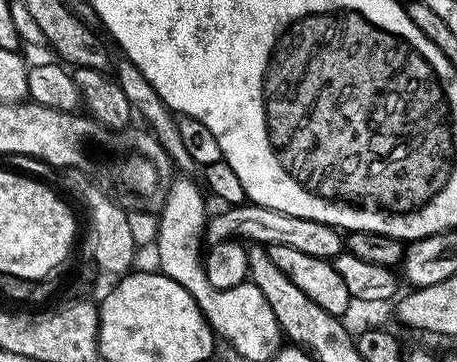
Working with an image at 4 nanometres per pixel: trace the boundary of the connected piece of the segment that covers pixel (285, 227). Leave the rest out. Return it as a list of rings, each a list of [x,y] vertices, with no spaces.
[[[248,201],[224,208],[221,213],[213,213],[207,220],[204,230],[204,242],[208,246],[220,246],[233,237],[250,239],[253,245],[287,245],[299,249],[299,253],[308,253],[311,257],[328,259],[337,258],[346,250],[342,232],[323,221],[311,221],[307,217],[295,217],[291,213],[279,213],[279,209],[267,209],[258,203]]]

